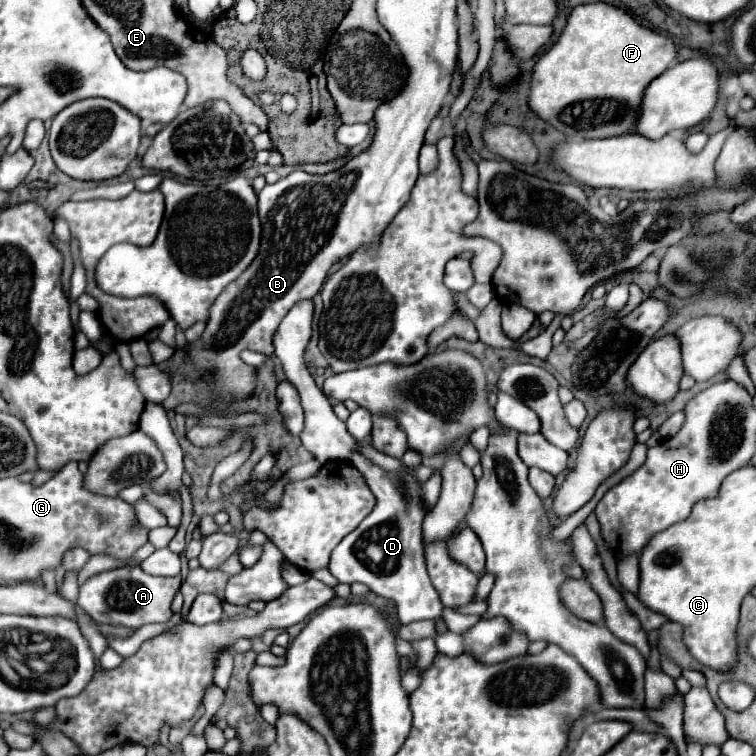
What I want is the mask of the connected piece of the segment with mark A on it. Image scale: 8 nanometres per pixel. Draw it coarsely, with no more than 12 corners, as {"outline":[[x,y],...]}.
{"outline":[[120,567],[86,579],[96,623],[166,623],[178,577]]}

